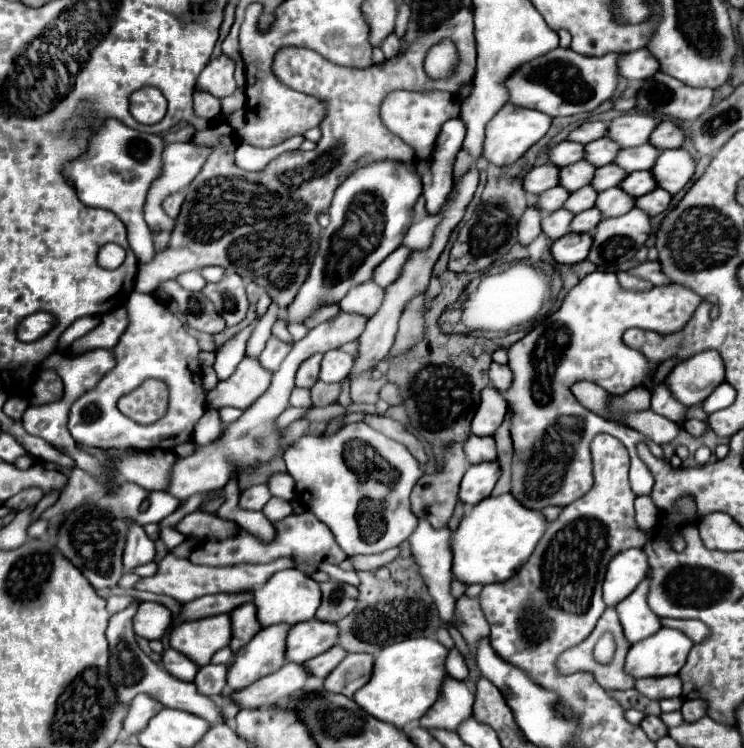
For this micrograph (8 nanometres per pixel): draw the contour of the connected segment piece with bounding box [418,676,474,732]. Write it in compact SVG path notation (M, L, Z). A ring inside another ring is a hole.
M446 676L436 704L420 718L418 724L426 730L444 728L456 732L458 726L472 716L472 704L474 694L470 692L468 684L464 680Z

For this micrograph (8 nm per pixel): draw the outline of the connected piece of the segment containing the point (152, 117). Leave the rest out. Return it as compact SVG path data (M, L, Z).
M140 88L132 94L132 116L142 124L156 124L164 118L166 98L158 88Z

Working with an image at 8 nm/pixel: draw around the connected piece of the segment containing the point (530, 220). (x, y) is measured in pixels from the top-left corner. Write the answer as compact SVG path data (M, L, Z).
M528 208L526 212L524 212L524 216L520 218L520 224L518 224L518 242L522 244L522 246L528 246L534 238L538 238L540 236L540 220L542 220L542 212L540 210L536 210L536 208Z

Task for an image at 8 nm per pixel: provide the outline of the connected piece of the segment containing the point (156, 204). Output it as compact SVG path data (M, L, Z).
M166 144L164 152L162 152L162 174L152 182L150 186L150 192L146 196L146 204L144 204L144 216L146 216L146 222L152 230L172 230L174 228L174 220L168 218L162 210L162 202L166 196L174 194L174 192L180 192L182 188L186 188L194 176L200 172L204 160L208 156L208 148L200 148L200 146L194 146L194 144Z

